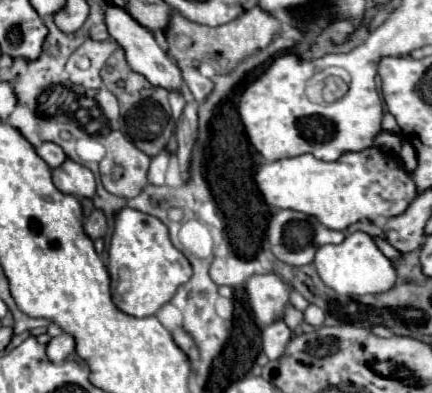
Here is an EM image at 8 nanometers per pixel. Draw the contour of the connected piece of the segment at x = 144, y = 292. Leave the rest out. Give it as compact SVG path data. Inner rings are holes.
M124 208L118 214L108 254L112 298L122 312L136 318L156 314L164 304L170 302L176 288L186 284L192 276L192 266L186 256L172 246L168 228L158 218L132 208Z

